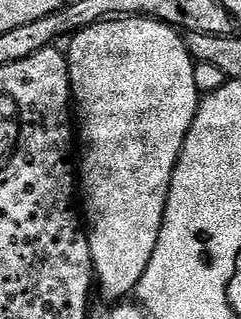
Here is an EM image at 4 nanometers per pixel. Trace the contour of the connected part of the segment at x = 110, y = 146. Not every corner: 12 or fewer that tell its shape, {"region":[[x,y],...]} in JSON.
{"region":[[180,29],[66,49],[97,288],[138,289],[201,93]]}

